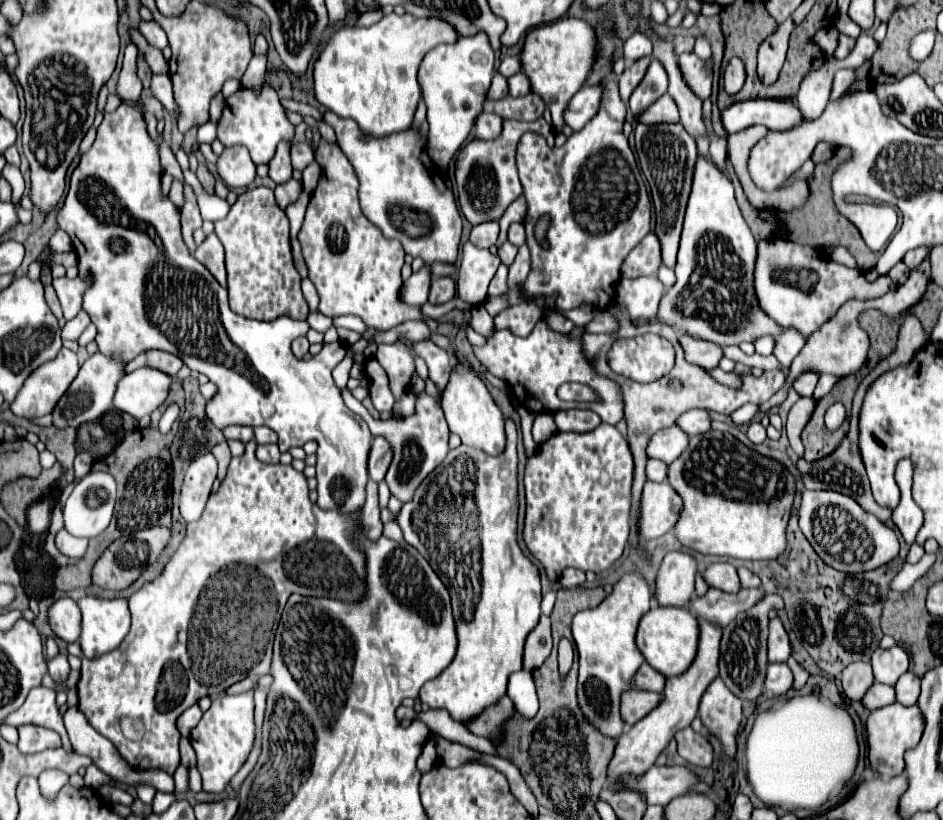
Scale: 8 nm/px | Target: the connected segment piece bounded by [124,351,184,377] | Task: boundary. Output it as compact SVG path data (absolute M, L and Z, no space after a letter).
M146 351L146 353L140 353L136 359L132 359L126 367L124 367L124 373L132 373L134 369L138 367L154 367L170 377L176 377L176 373L180 371L182 367L182 359L178 359L176 355L172 353L166 353L166 351Z

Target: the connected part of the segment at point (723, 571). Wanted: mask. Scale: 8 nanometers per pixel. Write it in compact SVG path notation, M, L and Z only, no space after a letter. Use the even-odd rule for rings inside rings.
M710 563L706 569L702 569L702 577L706 585L712 589L720 589L728 593L740 591L740 579L730 563Z

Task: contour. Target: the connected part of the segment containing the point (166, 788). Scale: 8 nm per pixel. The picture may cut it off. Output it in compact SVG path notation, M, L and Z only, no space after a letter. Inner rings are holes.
M70 711L66 717L64 717L64 725L66 725L66 731L68 731L68 737L70 737L70 743L74 747L76 753L80 755L90 755L94 765L100 767L104 773L108 773L114 781L122 781L122 783L128 783L128 785L138 785L138 783L150 783L154 785L160 792L173 793L175 791L175 784L173 777L164 773L164 771L156 771L156 769L150 769L150 771L136 771L132 769L130 765L124 763L124 759L118 755L116 747L104 739L98 731L94 731L94 727L90 727L90 723L86 721L86 717L80 713L80 711Z

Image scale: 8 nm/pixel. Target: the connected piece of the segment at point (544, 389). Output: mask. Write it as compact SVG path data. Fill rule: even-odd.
M540 319L534 327L534 331L528 337L516 337L508 329L496 331L486 339L482 347L472 347L476 359L496 377L504 379L516 401L524 405L528 411L542 413L542 411L560 411L560 409L590 409L600 415L604 423L616 425L624 417L624 403L622 403L622 389L612 379L600 375L592 361L582 351L582 337L572 337L566 333L552 331L546 323L546 319ZM566 381L578 381L586 383L592 389L596 389L602 397L602 403L566 403L560 401L556 395L556 389Z

